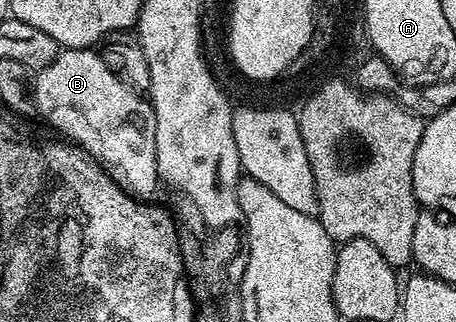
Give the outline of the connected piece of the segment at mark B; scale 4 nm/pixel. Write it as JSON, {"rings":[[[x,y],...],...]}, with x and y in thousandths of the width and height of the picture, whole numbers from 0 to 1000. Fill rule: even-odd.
{"rings":[[[134,152],[132,171],[99,217],[86,220],[75,242],[75,314],[86,363],[114,366],[140,348],[158,354],[184,388],[202,401],[202,429],[173,432],[180,457],[202,497],[219,512],[281,606],[300,621],[331,618],[342,578],[353,575],[346,534],[346,472],[342,469],[342,363],[333,345],[331,314],[287,280],[224,186],[224,174],[208,152],[154,155]]]}

